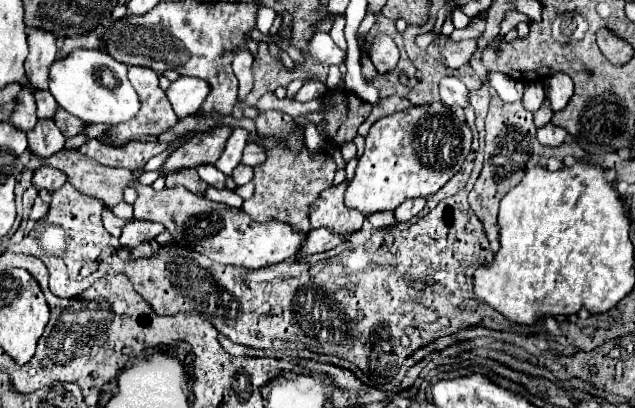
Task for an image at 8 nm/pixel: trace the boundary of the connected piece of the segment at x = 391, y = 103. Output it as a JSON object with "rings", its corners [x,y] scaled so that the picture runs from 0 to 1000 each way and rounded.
{"rings":[[[630,235],[598,240],[598,250],[586,260],[586,275],[583,275],[580,294],[573,294],[573,304],[564,314],[564,328],[576,333],[580,319],[583,319],[583,309],[586,309],[592,294],[598,294],[598,284],[611,284],[611,279],[617,279],[617,275],[636,270],[636,265],[643,265],[643,255],[646,255],[646,250],[643,250],[639,240],[630,240]]]}

